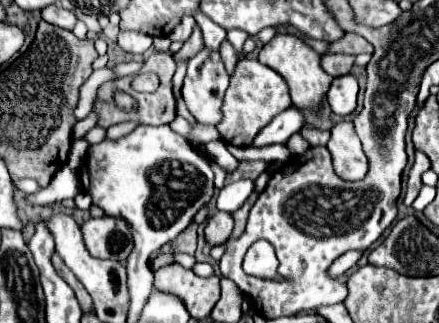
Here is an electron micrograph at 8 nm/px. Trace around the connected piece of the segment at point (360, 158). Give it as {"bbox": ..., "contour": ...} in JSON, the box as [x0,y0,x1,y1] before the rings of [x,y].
{"bbox":[327,122,369,180],"contour":[[[339,122],[331,130],[327,150],[333,156],[333,168],[343,180],[363,180],[369,170],[369,160],[361,150],[361,142],[353,130],[353,122]]]}

